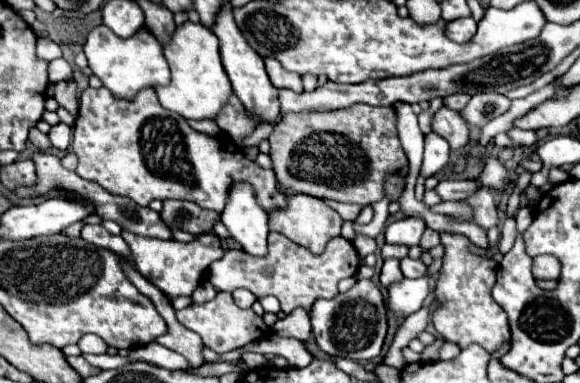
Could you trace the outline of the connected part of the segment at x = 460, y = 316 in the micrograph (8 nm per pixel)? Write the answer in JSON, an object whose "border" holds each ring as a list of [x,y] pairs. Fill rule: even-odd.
{"border":[[[444,231],[440,233],[440,243],[444,245],[444,263],[434,291],[438,303],[432,311],[432,323],[446,341],[456,343],[460,349],[478,343],[492,355],[510,341],[506,311],[492,297],[498,263],[492,257],[470,251],[474,243],[462,233]]]}

